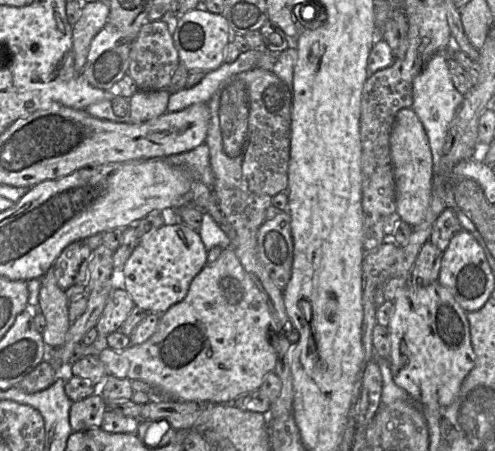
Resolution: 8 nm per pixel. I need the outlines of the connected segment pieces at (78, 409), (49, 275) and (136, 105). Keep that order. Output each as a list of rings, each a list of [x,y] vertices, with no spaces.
[[[100,392],[73,402],[70,409],[70,424],[73,432],[101,428],[107,409],[106,400]]]
[[[51,267],[40,279],[38,309],[46,319],[46,328],[42,334],[48,348],[60,347],[65,343],[70,328],[69,300],[57,283],[54,269]]]
[[[167,89],[138,90],[129,98],[130,123],[140,124],[161,116],[167,110],[169,97]]]

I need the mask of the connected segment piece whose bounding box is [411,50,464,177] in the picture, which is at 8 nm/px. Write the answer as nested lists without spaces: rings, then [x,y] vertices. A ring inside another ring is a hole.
[[[438,51],[413,81],[413,104],[411,108],[422,122],[429,139],[433,159],[433,177],[439,171],[449,125],[464,99],[464,95],[455,88],[452,82],[445,51]]]

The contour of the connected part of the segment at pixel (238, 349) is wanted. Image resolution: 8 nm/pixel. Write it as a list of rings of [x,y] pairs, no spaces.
[[[229,247],[193,279],[186,297],[161,315],[157,330],[147,341],[131,344],[124,350],[107,346],[98,358],[109,374],[130,381],[143,381],[169,400],[232,404],[240,395],[258,390],[265,377],[275,370],[277,358],[272,341],[278,335],[284,333],[278,329],[264,294],[245,271],[233,248]]]

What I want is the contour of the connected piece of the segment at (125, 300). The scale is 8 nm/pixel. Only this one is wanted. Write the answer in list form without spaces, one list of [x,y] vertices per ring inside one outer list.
[[[118,284],[110,294],[96,325],[99,338],[105,338],[109,334],[118,331],[134,307],[135,304],[130,295]]]

